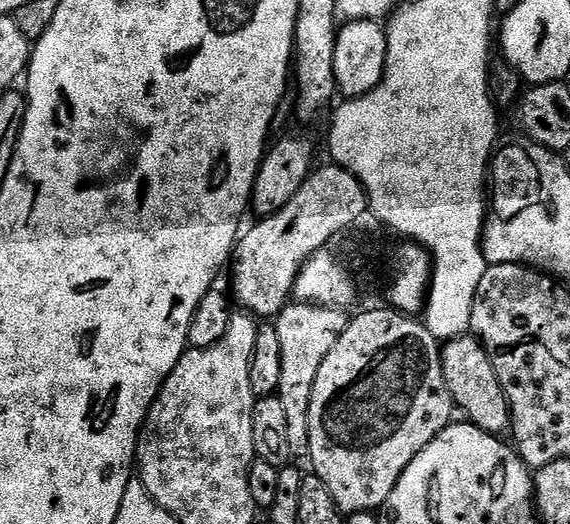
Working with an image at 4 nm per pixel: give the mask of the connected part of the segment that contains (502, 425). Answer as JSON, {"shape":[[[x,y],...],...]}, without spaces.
{"shape":[[[455,337],[446,342],[441,349],[441,367],[454,408],[458,412],[460,409],[470,424],[496,435],[503,435],[503,432],[506,434],[510,430],[511,408],[507,396],[501,387],[501,379],[497,379],[497,371],[493,371],[493,363],[478,337]]]}

